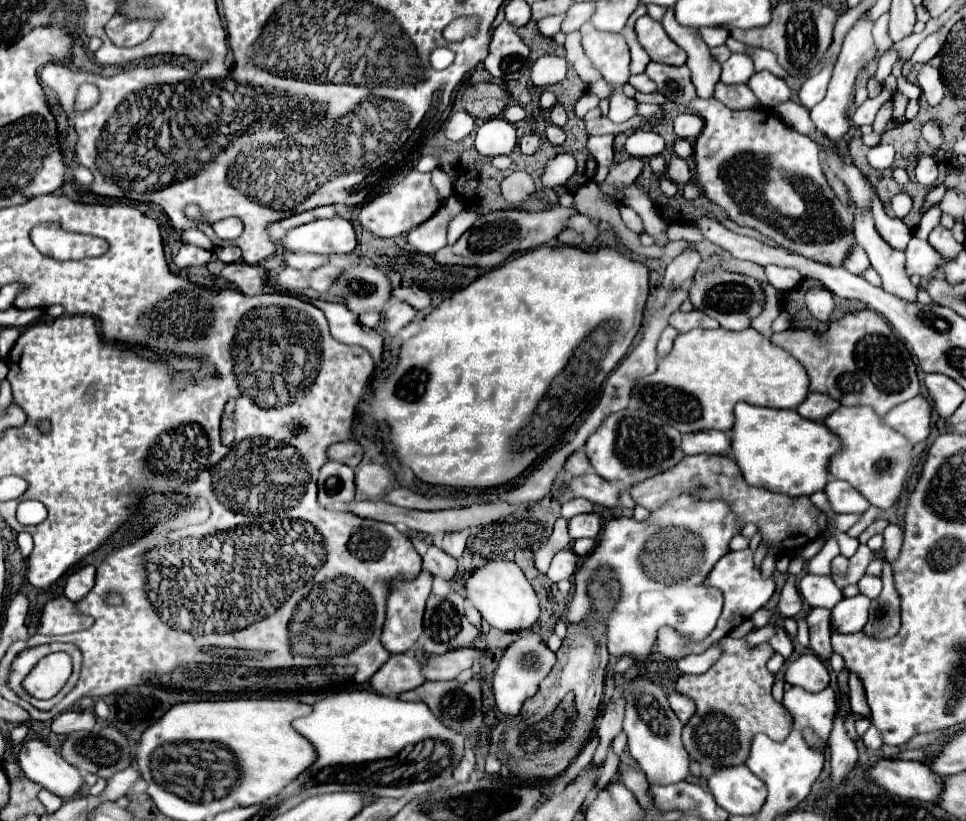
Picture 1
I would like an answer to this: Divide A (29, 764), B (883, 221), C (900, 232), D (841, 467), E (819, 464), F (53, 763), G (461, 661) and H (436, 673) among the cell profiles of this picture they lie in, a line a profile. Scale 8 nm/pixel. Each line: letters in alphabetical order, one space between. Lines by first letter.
A F
B C
D
E
G H

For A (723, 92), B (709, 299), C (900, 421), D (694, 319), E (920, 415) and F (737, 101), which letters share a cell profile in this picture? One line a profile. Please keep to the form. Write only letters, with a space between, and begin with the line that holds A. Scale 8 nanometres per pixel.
A F
B
C E
D

